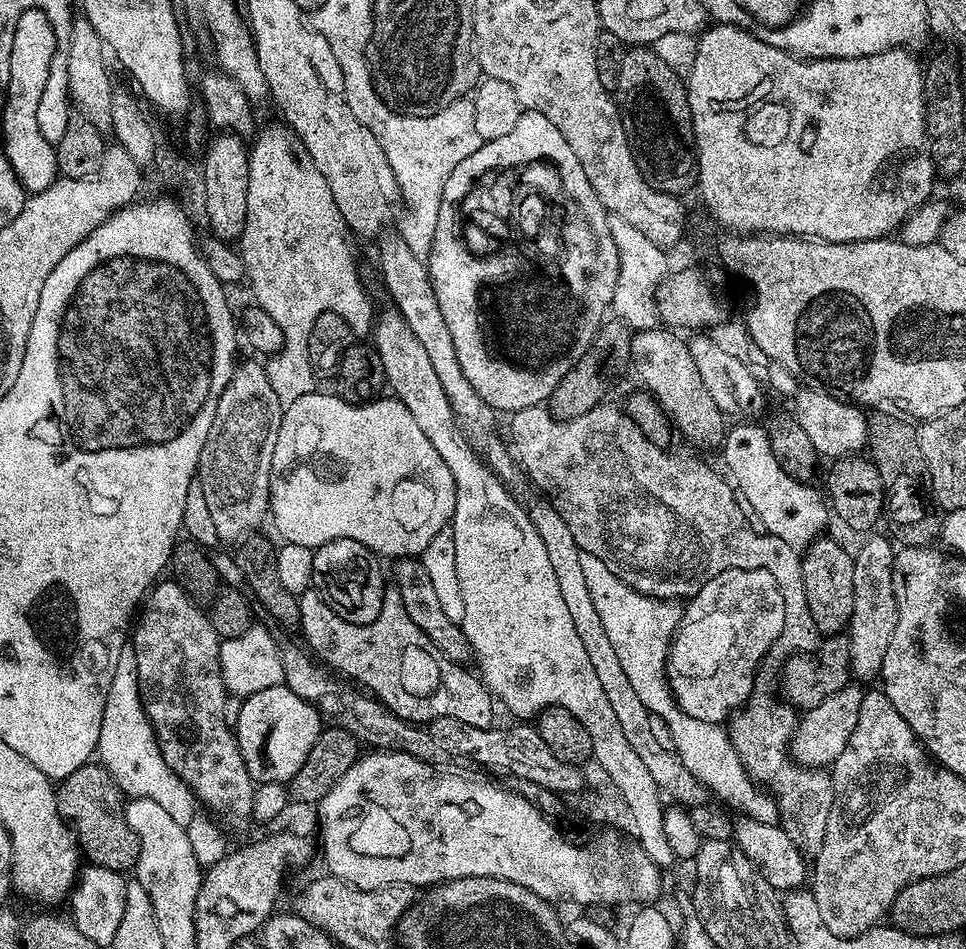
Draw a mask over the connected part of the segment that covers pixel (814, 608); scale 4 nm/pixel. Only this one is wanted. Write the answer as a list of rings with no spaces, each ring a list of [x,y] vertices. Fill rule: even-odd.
[[[817,538],[803,549],[800,556],[802,586],[806,586],[806,603],[814,618],[814,626],[828,638],[843,633],[849,627],[854,614],[854,560],[853,553],[836,540]]]

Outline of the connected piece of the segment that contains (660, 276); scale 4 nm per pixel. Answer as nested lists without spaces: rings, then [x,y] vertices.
[[[617,216],[608,217],[610,234],[614,238],[614,246],[618,248],[618,282],[614,286],[614,298],[612,299],[611,315],[615,319],[623,320],[629,329],[654,328],[658,324],[656,311],[656,290],[663,282],[664,277],[669,275],[669,253],[663,248],[654,246],[642,230],[630,226],[623,218]]]

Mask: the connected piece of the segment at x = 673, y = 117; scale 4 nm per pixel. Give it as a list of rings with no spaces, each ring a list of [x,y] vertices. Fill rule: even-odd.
[[[632,46],[625,51],[622,66],[618,70],[618,86],[614,93],[616,108],[620,111],[620,121],[632,147],[638,170],[654,190],[671,196],[683,197],[697,187],[698,165],[696,163],[696,135],[692,129],[692,115],[688,101],[688,85],[679,72],[670,70],[662,58],[658,58],[655,47]]]

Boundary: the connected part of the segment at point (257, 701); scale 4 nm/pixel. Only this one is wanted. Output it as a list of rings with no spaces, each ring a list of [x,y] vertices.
[[[280,688],[262,690],[243,697],[240,713],[234,716],[234,731],[246,770],[256,784],[282,784],[298,774],[298,766],[306,762],[306,753],[320,737],[322,721],[319,712],[296,712],[292,700],[280,700]]]

